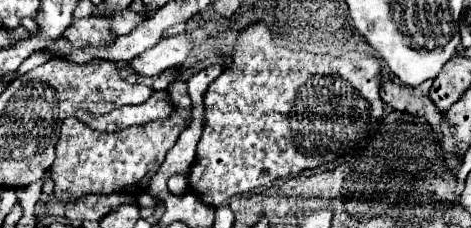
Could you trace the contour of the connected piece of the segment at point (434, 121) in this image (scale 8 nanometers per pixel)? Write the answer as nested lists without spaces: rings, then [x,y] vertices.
[[[388,81],[380,87],[380,97],[386,105],[390,105],[396,111],[426,117],[426,121],[430,121],[430,127],[442,137],[440,123],[442,123],[444,113],[438,111],[436,105],[430,101],[430,97],[428,97],[430,85],[432,85],[432,81],[424,81],[418,87],[406,87],[406,85]]]

